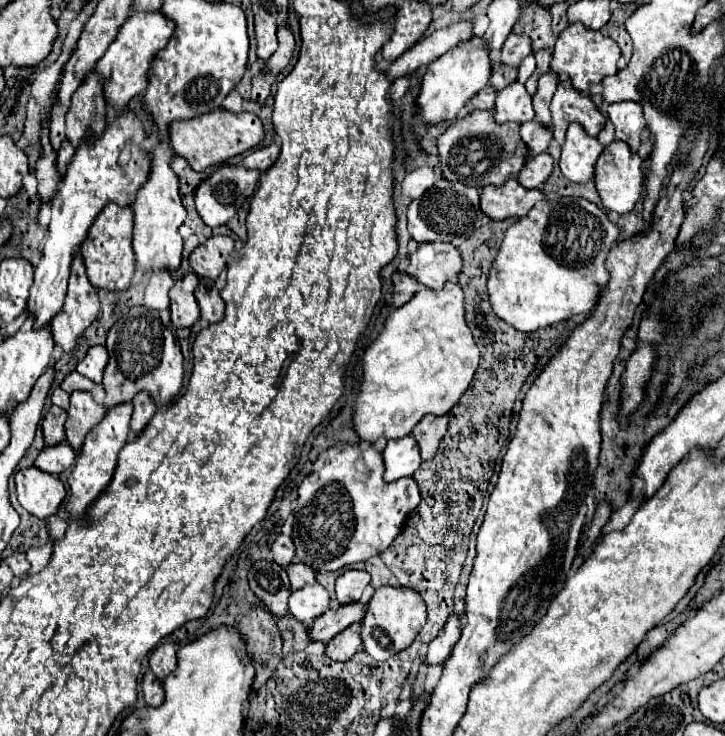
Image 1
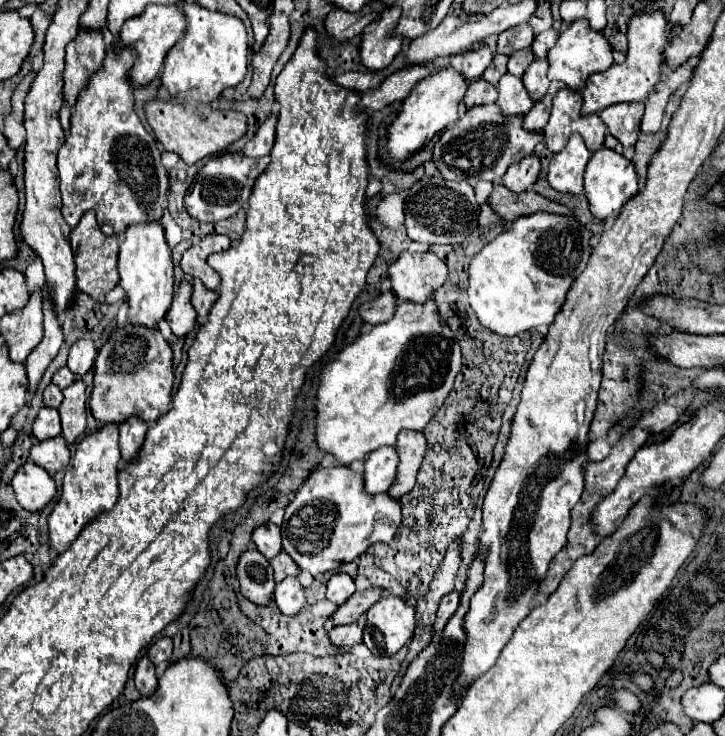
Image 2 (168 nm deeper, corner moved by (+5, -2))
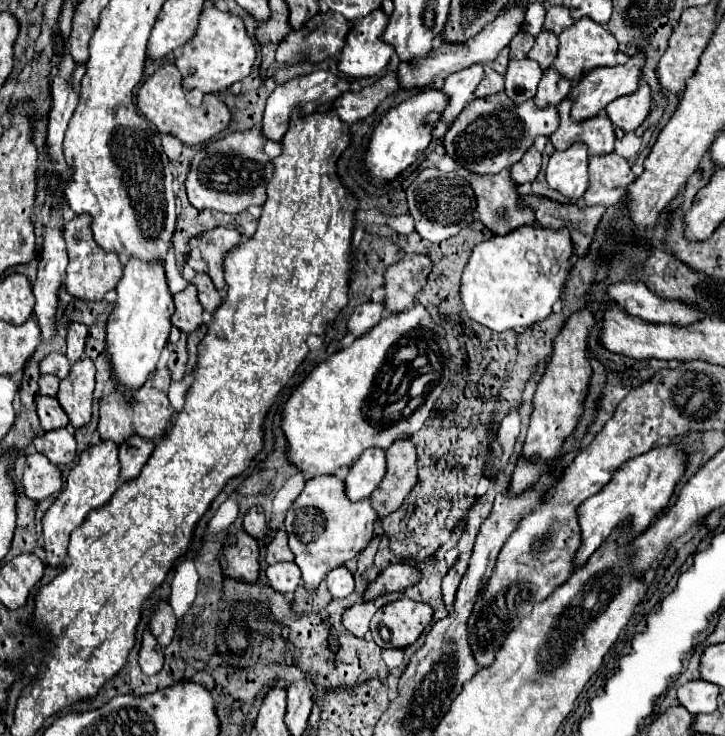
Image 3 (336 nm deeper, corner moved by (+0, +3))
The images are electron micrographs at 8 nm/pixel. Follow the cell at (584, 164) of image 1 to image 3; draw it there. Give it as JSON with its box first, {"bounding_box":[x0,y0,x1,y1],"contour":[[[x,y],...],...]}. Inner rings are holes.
{"bounding_box":[546,143,588,199],"contour":[[[574,143],[566,151],[556,151],[546,169],[546,181],[568,199],[580,199],[588,187],[588,151],[584,143]]]}

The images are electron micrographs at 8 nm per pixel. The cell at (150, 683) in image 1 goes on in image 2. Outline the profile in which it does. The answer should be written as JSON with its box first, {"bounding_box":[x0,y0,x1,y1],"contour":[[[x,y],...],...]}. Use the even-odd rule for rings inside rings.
{"bounding_box":[135,656,157,696],"contour":[[[147,656],[139,658],[139,662],[137,662],[137,668],[135,668],[135,686],[141,692],[141,696],[149,696],[149,694],[153,694],[157,690],[155,666],[153,666],[153,662]]]}

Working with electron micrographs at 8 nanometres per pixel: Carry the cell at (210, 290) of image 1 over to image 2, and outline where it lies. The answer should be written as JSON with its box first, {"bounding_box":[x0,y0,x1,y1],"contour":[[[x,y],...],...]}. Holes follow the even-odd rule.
{"bounding_box":[191,278,219,320],"contour":[[[199,278],[193,280],[193,296],[191,296],[191,304],[193,304],[193,308],[195,308],[197,316],[199,316],[199,320],[205,320],[205,318],[207,318],[207,314],[209,314],[211,306],[215,304],[217,296],[219,296],[219,294],[217,294],[215,290],[205,288],[205,284],[203,284]]]}

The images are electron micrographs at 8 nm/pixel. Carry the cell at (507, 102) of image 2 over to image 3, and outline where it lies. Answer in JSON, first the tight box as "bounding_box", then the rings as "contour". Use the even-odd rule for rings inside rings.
{"bounding_box":[506,59,542,103],"contour":[[[520,59],[510,61],[506,71],[506,95],[514,103],[524,103],[534,99],[534,91],[538,87],[538,81],[542,79],[542,69],[536,61]]]}

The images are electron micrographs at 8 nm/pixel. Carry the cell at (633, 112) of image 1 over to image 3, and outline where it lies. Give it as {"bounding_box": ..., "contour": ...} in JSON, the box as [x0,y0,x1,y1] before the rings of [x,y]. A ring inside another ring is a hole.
{"bounding_box":[606,83,652,131],"contour":[[[640,83],[636,93],[618,97],[606,107],[606,115],[612,119],[616,127],[622,131],[636,131],[644,119],[648,117],[652,107],[652,97],[650,97],[650,87],[646,83]]]}

